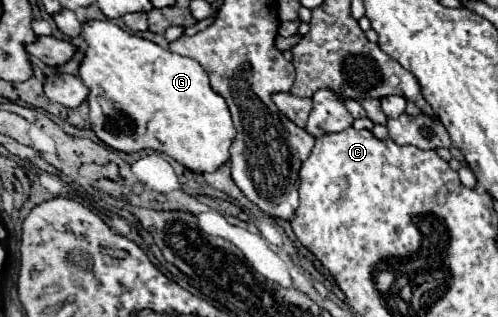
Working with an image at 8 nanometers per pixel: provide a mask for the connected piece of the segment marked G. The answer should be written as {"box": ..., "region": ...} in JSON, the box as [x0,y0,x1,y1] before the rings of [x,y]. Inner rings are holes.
{"box":[80,20,234,172],"region":[[[86,20],[82,22],[82,36],[86,40],[84,60],[80,62],[80,80],[88,86],[90,122],[96,136],[110,148],[122,152],[140,152],[146,148],[164,152],[192,172],[214,172],[230,160],[230,140],[234,140],[234,124],[230,110],[222,96],[218,96],[210,84],[204,68],[192,60],[122,30],[110,20]]]}

